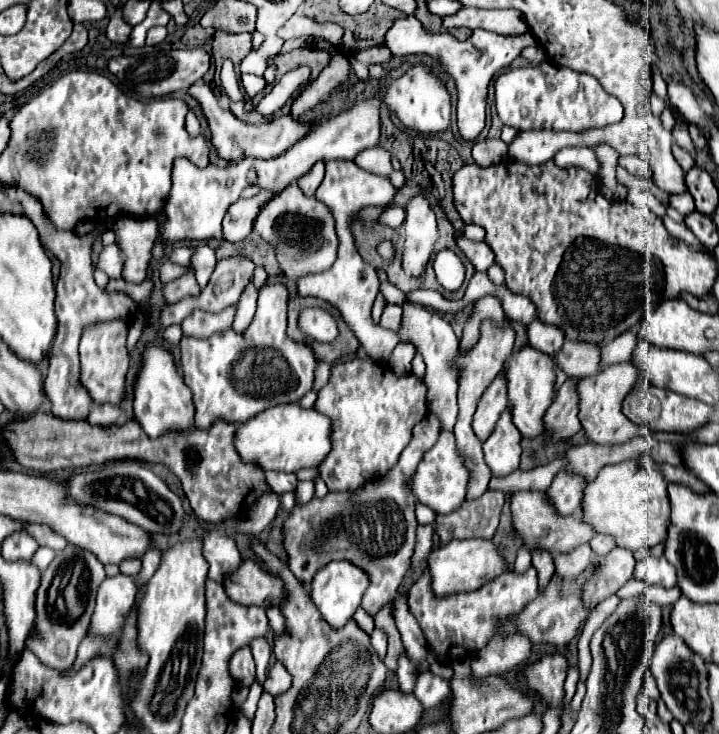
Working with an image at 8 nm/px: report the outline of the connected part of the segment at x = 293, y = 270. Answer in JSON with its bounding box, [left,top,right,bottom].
[252,183,338,279]

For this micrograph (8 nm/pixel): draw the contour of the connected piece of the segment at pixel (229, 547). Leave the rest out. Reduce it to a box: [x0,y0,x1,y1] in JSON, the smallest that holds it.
[202,531,242,585]

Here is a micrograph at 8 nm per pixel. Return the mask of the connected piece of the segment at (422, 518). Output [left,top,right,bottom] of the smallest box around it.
[416,503,436,525]

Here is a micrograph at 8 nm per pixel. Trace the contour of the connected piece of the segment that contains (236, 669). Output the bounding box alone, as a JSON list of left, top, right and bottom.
[230,645,254,687]

